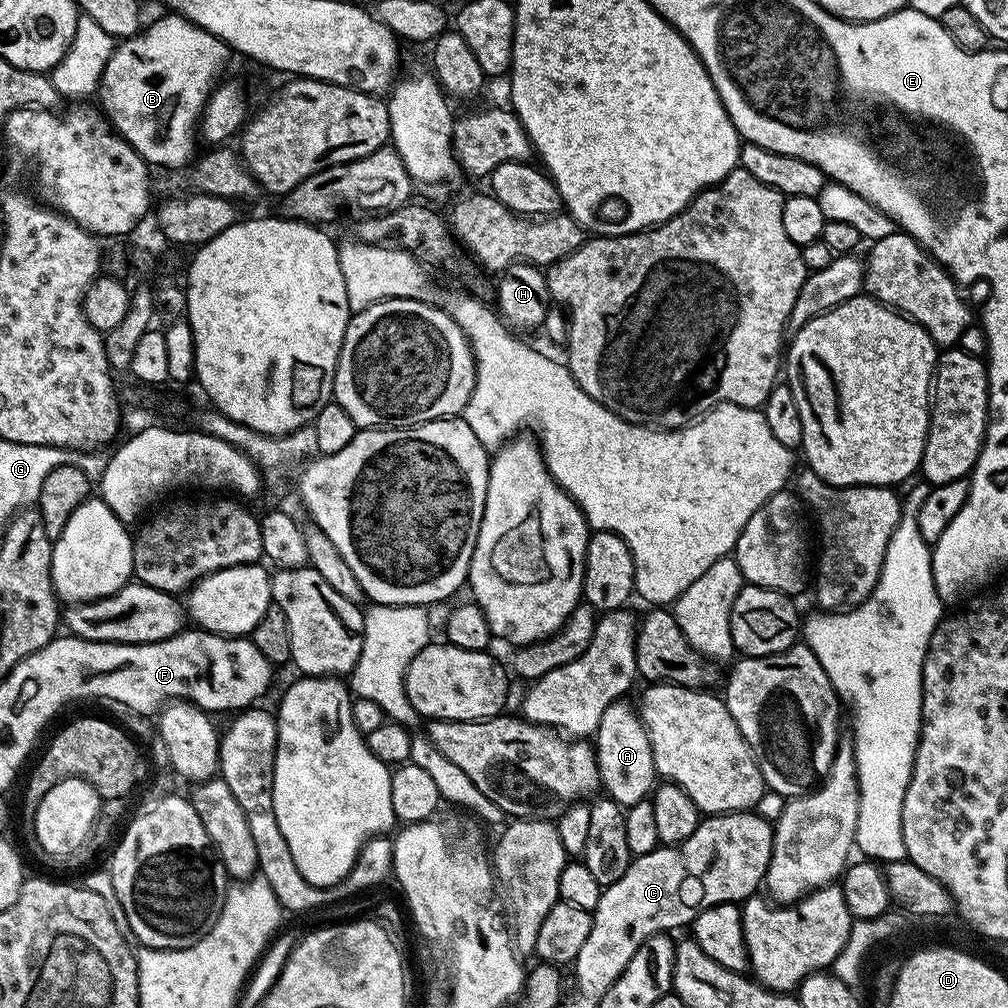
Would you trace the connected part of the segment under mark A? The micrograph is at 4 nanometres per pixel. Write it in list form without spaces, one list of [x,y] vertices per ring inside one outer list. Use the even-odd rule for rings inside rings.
[[[615,702],[607,706],[594,733],[594,747],[598,753],[602,780],[606,788],[608,784],[607,795],[613,802],[621,806],[636,804],[640,800],[649,799],[650,793],[658,784],[658,773],[654,754],[652,753],[652,742],[648,737],[646,726],[640,718],[639,711],[637,711],[633,705],[631,708],[630,705],[624,703],[625,702]]]

